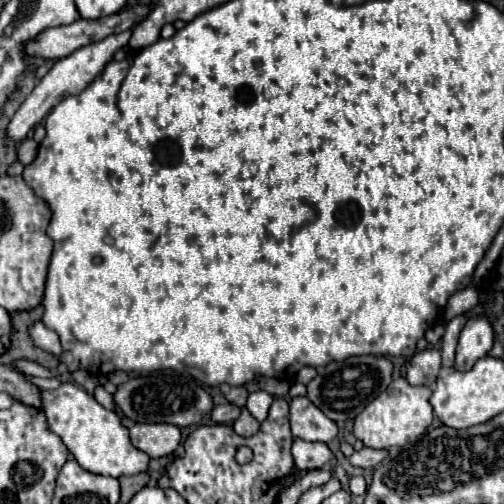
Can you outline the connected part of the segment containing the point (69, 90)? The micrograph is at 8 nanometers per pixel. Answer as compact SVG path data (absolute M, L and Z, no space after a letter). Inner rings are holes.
M123 31L123 33L117 33L117 35L109 35L97 43L89 43L77 51L73 51L71 55L59 59L51 71L41 79L41 83L31 91L31 95L23 101L23 105L17 109L17 113L13 115L13 119L9 121L9 141L11 143L17 143L21 139L25 139L29 135L29 131L51 111L53 105L57 105L63 97L67 95L75 95L75 93L81 93L103 69L105 65L113 59L113 55L125 47L129 43L129 37L131 37L131 31Z

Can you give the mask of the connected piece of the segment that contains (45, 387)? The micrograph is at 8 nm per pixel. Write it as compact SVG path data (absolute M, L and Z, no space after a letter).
M27 375L27 377L29 377L29 381L35 383L37 387L41 387L41 390L43 391L54 390L61 385L61 383L59 383L59 379L56 378L37 378L31 375Z

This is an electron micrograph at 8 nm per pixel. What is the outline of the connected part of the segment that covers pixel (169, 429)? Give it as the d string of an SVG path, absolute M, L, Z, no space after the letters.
M135 423L129 433L131 443L153 459L171 455L181 441L179 427L173 427L169 423Z

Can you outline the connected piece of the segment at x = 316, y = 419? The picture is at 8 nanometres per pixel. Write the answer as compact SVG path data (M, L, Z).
M293 397L291 401L291 433L303 441L329 443L337 435L337 423L323 415L307 397Z

